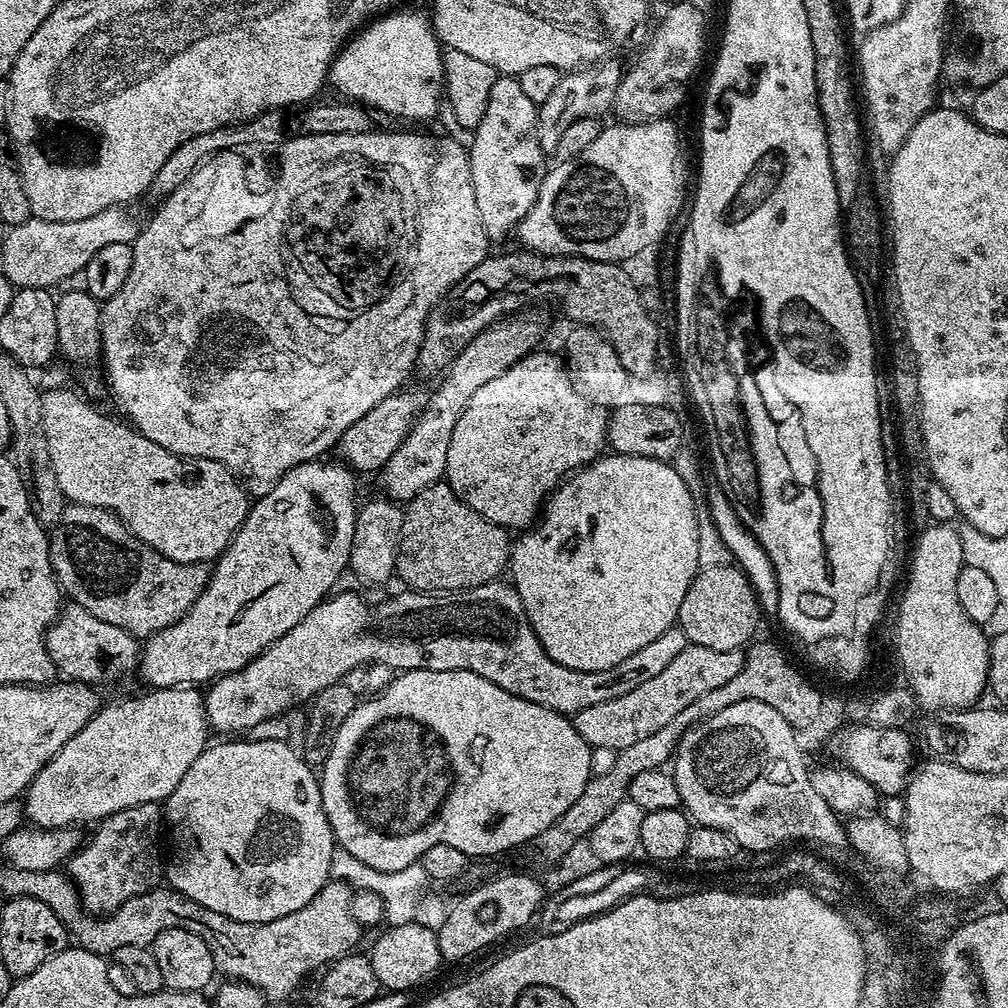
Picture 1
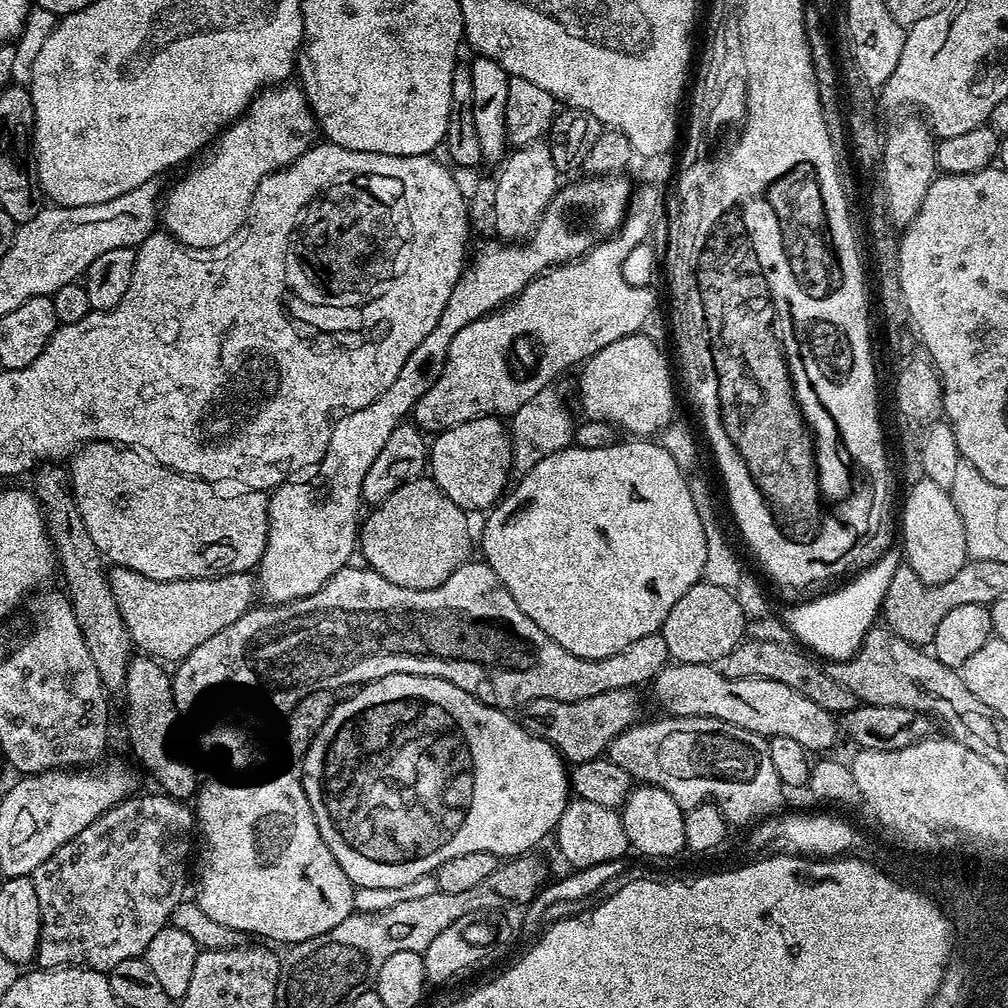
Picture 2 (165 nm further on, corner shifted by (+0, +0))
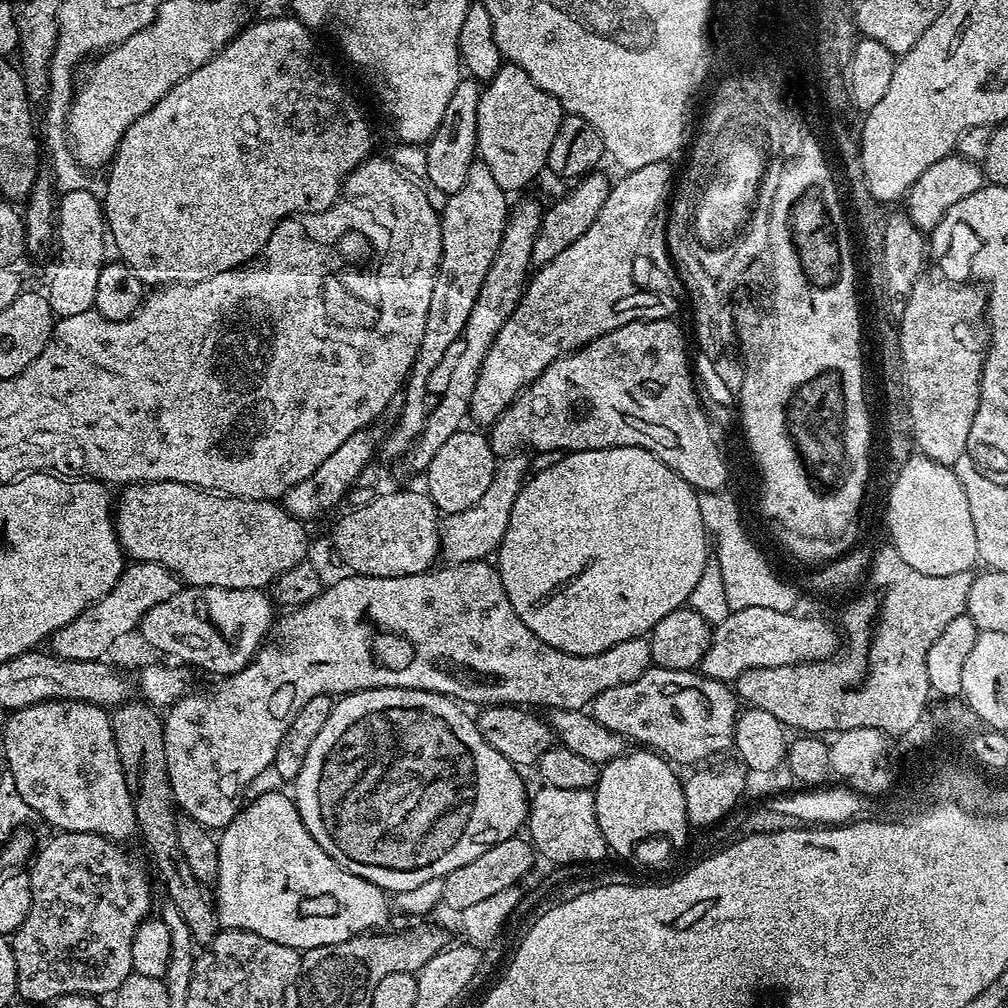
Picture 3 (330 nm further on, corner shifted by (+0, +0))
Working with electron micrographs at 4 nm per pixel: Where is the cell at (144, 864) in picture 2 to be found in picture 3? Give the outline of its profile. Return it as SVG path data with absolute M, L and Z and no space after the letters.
M57 831L53 840L44 844L44 849L35 853L30 864L28 877L30 878L30 914L26 914L26 922L18 926L18 930L11 933L12 949L14 950L14 966L18 966L18 982L16 983L17 997L22 1001L29 1000L32 1004L44 1004L57 1000L59 996L94 996L104 998L104 995L114 994L122 982L132 975L130 962L130 946L134 946L134 934L143 920L149 919L152 908L152 884L148 876L123 852L121 845L114 840L107 840L97 832L61 832Z

